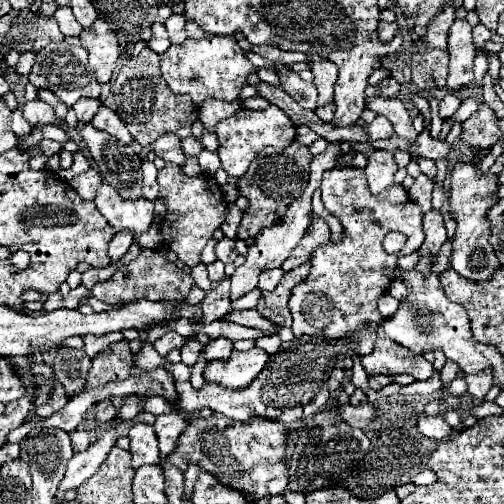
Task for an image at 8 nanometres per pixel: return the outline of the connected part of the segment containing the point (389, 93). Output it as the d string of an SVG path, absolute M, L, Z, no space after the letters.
M384 78L384 80L380 82L380 94L382 94L384 98L396 98L398 90L400 90L400 84L398 84L394 78Z

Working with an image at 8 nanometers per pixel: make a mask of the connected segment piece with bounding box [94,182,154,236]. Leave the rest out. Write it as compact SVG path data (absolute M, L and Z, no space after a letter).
M102 182L96 192L96 208L116 230L130 230L136 236L144 234L154 218L154 202L146 198L124 200L108 182Z

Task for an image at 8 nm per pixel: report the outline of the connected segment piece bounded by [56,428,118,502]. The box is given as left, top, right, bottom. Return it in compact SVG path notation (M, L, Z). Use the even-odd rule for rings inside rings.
M112 428L104 430L102 436L98 436L88 446L88 450L80 452L80 454L74 454L70 458L68 468L66 468L66 476L64 476L64 480L60 482L60 488L58 488L58 496L56 496L58 502L64 500L66 490L78 488L82 482L86 482L100 468L100 464L104 464L108 452L116 444L116 440L118 440L118 436L116 436L116 432Z

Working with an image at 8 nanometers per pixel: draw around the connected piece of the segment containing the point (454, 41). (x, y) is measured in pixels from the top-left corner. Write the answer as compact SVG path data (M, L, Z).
M456 18L448 30L448 80L446 86L450 90L458 90L474 80L472 64L476 56L476 48L472 44L472 26L464 18Z

